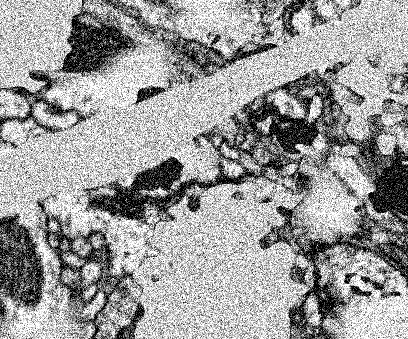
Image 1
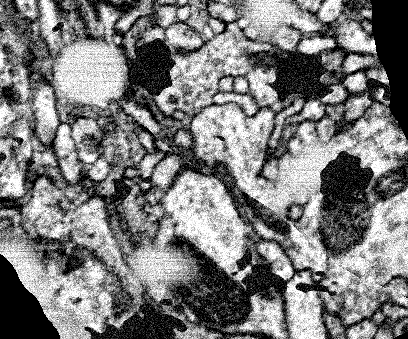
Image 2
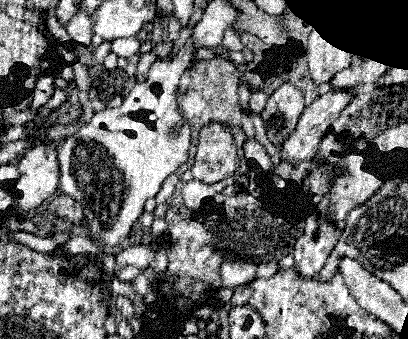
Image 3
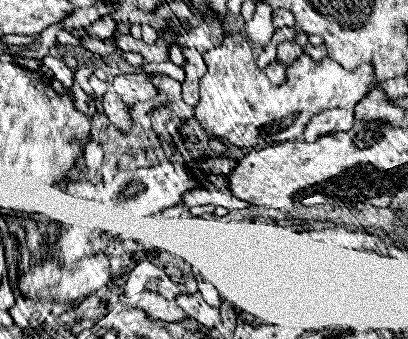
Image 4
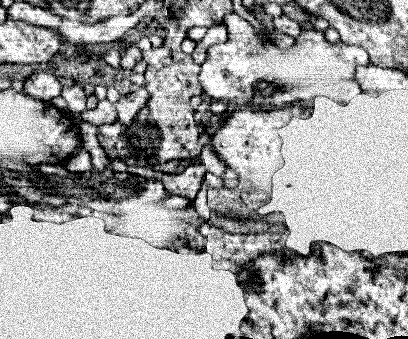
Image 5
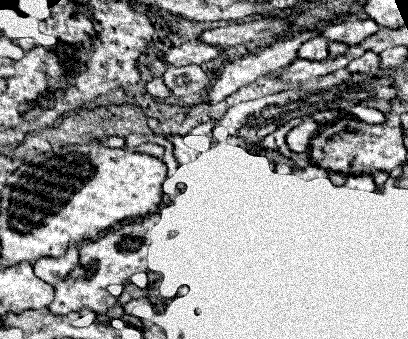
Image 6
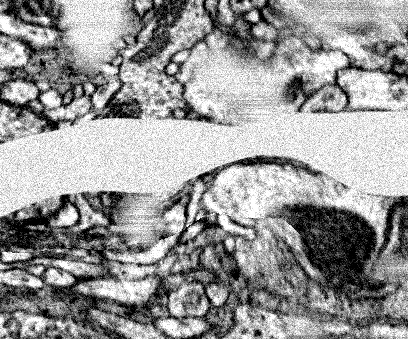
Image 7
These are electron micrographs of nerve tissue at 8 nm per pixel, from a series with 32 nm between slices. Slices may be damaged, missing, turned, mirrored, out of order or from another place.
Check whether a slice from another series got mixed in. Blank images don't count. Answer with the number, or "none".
3

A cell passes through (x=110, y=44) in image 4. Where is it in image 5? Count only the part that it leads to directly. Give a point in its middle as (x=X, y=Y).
(x=130, y=58)

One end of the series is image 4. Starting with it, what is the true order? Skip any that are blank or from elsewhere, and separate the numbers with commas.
4, 1, 2, 5, 7, 6

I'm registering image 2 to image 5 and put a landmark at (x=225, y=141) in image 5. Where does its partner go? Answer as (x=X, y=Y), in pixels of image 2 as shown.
(x=188, y=178)

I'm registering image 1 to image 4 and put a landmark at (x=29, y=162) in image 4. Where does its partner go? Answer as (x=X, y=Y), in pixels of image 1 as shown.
(x=370, y=262)

